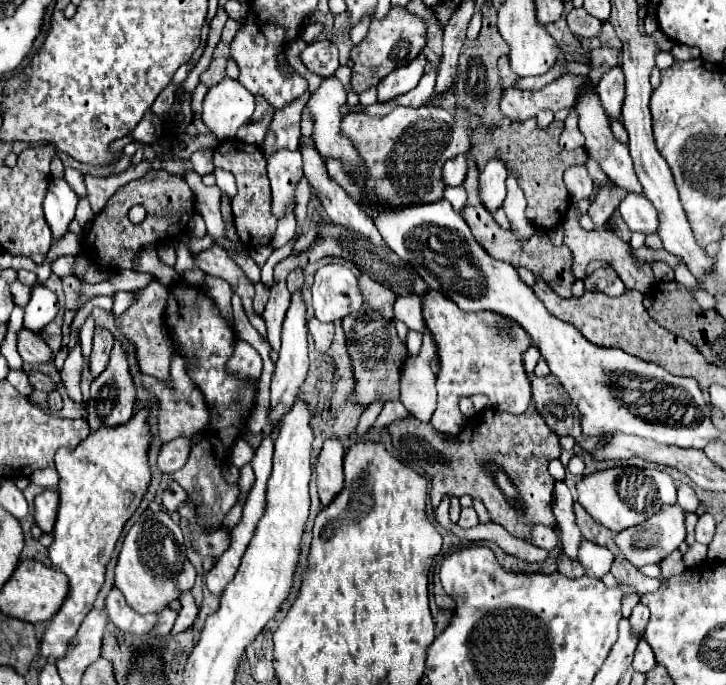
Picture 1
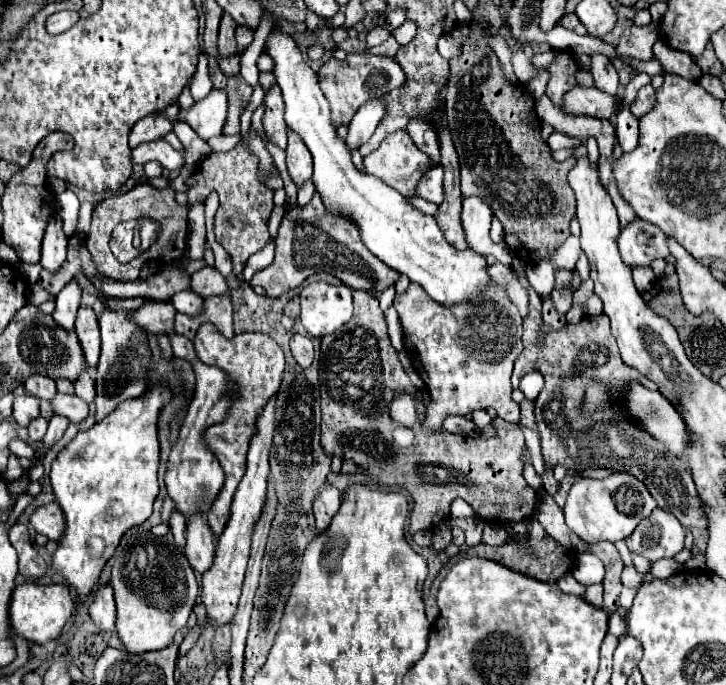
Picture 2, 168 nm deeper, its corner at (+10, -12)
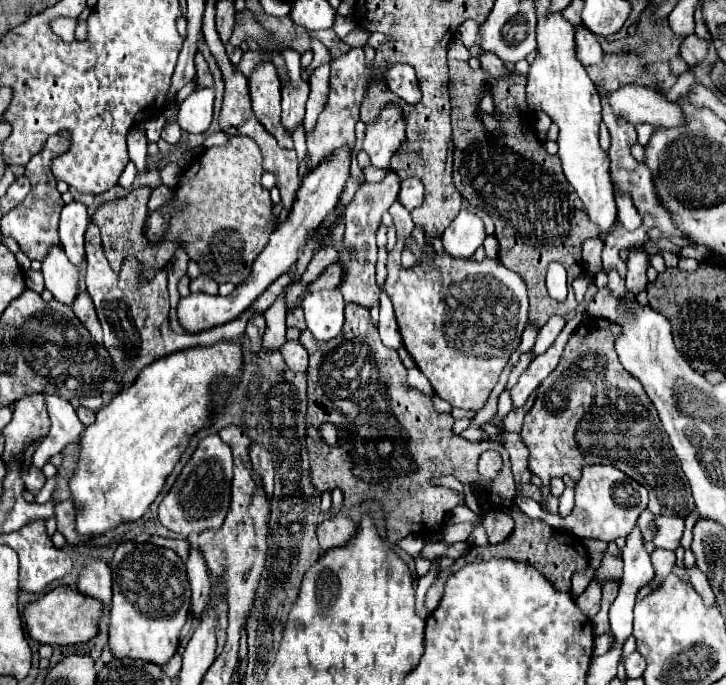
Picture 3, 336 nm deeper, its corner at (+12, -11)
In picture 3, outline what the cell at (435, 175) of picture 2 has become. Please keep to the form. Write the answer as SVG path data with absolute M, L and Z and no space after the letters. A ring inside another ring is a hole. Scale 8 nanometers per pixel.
M418 177L404 179L404 187L400 189L400 199L398 199L408 211L418 207L424 201L424 183Z

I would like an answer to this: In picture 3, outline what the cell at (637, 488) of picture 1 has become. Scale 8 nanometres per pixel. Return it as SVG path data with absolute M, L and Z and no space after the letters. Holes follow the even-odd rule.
M592 465L584 467L582 479L576 483L576 505L568 517L547 514L538 502L529 497L517 496L515 502L524 514L542 519L554 529L574 533L580 539L600 539L608 543L618 537L626 537L634 529L640 511L648 507L648 491L612 465Z

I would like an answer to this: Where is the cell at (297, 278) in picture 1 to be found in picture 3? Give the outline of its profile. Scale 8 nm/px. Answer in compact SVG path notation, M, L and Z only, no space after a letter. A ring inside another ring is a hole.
M300 307L290 309L290 311L288 311L288 315L286 315L286 323L288 323L290 327L298 327L300 331L304 331L304 329L306 329L306 323L304 323L302 309L300 309Z

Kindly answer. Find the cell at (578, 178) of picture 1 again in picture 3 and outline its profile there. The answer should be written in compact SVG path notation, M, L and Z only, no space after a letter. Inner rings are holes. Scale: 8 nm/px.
M599 238L588 239L582 244L582 259L585 263L587 272L595 276L602 268L602 249L604 243Z

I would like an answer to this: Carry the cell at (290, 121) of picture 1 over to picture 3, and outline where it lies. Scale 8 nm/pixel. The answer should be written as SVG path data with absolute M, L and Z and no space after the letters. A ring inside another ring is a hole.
M260 63L248 79L250 95L252 95L252 109L258 121L276 137L280 147L292 149L292 139L284 135L284 127L280 123L280 93L282 83L272 71L272 63Z

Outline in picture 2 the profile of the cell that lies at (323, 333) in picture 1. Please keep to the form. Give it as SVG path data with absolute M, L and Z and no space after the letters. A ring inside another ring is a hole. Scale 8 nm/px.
M294 334L292 340L290 340L290 350L292 350L294 360L302 368L308 368L312 364L312 360L314 360L314 346L312 346L312 340L310 338L300 336L300 334Z

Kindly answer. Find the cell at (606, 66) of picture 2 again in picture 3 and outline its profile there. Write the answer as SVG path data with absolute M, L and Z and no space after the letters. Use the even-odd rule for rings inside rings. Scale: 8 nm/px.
M586 29L576 31L576 55L584 67L598 65L604 59L604 51L602 51L596 35L592 35Z

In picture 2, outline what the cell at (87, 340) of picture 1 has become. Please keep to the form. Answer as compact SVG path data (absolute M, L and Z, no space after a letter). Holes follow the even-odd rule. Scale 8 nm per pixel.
M82 372L76 380L76 396L88 404L94 400L94 378L88 372Z

